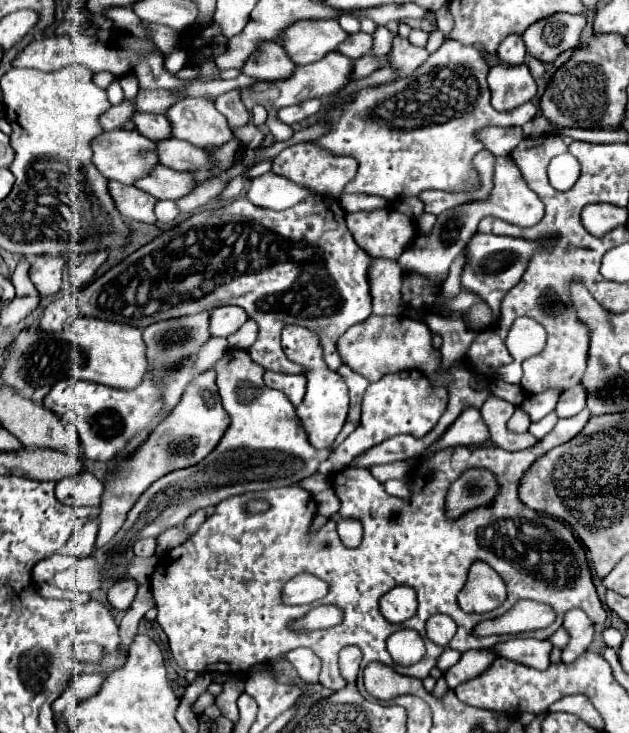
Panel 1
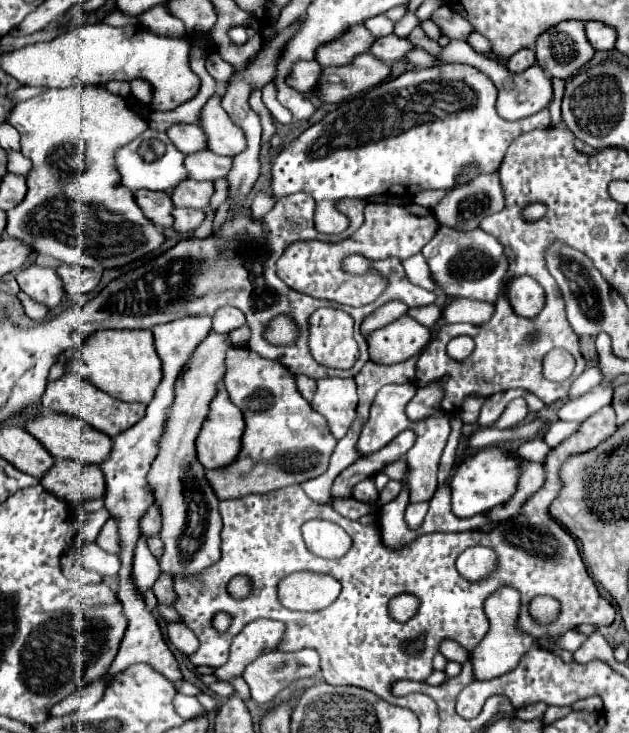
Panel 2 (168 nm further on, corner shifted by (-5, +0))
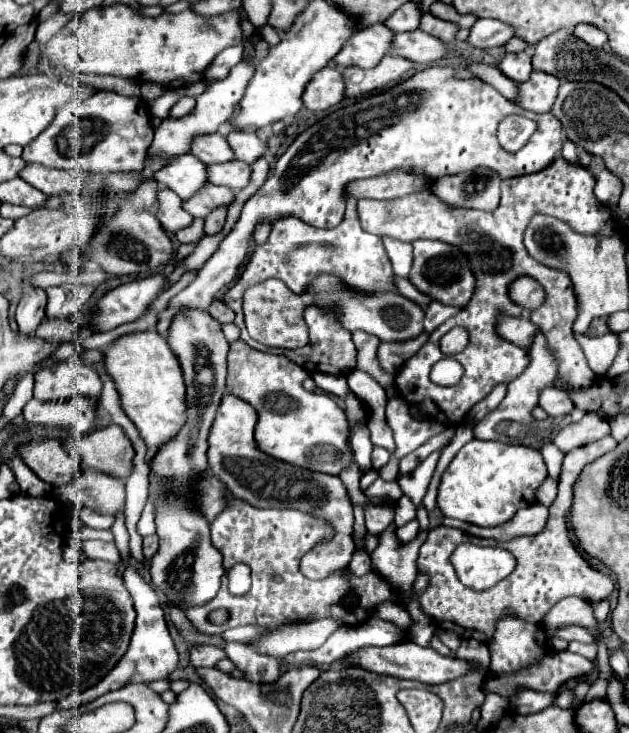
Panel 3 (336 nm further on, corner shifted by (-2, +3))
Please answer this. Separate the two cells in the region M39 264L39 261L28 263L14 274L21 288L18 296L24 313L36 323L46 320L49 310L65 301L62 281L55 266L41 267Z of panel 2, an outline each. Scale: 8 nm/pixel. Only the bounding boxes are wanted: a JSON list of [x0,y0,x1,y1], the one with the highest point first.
[[14,262,64,310],[18,292,49,322]]

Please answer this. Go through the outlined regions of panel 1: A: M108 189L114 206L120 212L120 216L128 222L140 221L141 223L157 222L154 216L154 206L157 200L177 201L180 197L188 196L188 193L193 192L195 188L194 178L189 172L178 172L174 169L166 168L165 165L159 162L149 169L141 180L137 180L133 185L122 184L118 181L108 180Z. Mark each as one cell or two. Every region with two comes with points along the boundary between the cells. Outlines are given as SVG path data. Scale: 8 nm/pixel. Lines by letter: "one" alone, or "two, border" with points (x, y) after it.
A: two, border (133, 184), (151, 194), (156, 200)

